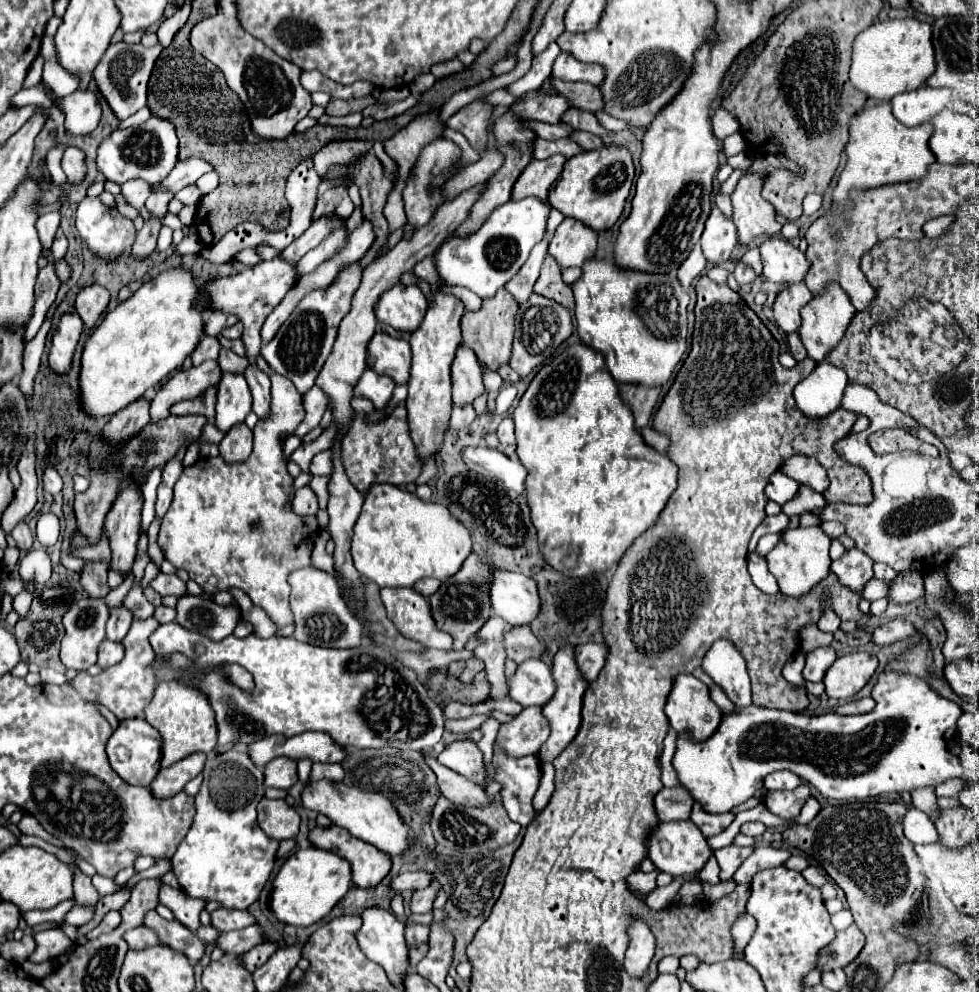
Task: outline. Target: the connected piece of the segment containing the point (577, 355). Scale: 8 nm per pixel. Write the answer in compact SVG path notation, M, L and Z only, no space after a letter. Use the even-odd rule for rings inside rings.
M572 345L568 347L564 353L556 355L550 365L544 365L536 377L532 379L530 387L526 389L526 393L522 395L518 407L514 409L512 415L514 423L516 423L516 445L518 445L518 459L524 463L528 475L526 475L526 501L532 513L532 523L538 529L538 551L540 555L546 559L546 563L550 563L550 567L554 567L556 571L562 571L562 575L566 577L574 577L574 579L582 579L586 575L598 575L598 573L606 573L610 571L620 559L622 555L630 549L630 543L634 543L634 539L638 539L638 535L646 533L656 521L660 511L666 507L666 501L670 499L670 495L676 489L676 471L678 467L662 453L654 451L652 447L648 447L640 433L634 429L634 417L628 405L622 403L620 395L618 395L618 385L616 381L610 377L606 365L604 365L604 357L598 355L596 351L592 351L586 345Z

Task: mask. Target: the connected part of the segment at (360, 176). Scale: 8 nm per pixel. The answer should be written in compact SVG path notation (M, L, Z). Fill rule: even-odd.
M364 155L358 163L354 163L350 167L354 183L360 187L360 195L362 195L362 213L364 217L372 223L374 233L376 233L376 241L374 247L370 247L370 255L366 255L366 259L362 259L362 269L368 267L374 259L386 255L388 251L388 221L382 213L384 205L386 205L386 197L392 191L392 183L390 179L384 175L380 161L374 155Z

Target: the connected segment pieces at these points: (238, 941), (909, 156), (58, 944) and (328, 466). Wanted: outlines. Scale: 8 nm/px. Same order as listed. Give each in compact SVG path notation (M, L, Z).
M250 925L246 929L240 931L228 931L218 939L218 945L224 949L224 953L236 953L236 955L244 955L246 951L250 951L252 947L260 945L264 941L264 931L260 929L260 925Z
M890 103L858 111L850 119L848 129L850 129L850 137L844 147L848 161L846 161L846 165L840 173L838 185L834 189L832 207L836 209L836 213L840 213L844 207L850 205L848 191L852 187L870 189L870 187L880 187L880 185L888 185L888 183L902 183L902 181L920 179L922 175L926 175L928 165L934 163L934 155L928 149L932 125L930 123L922 123L916 127L902 125L892 115Z
M58 927L36 933L34 939L36 939L36 951L32 953L30 961L36 961L36 963L46 961L46 959L56 959L58 955L62 955L72 945L72 941Z
M326 451L318 453L318 455L312 459L310 471L312 471L312 475L330 475L330 471L332 471L332 461L330 461L330 455L328 455Z

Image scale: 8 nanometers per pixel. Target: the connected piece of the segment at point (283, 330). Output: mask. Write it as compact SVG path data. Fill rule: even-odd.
M352 263L338 275L338 279L332 283L330 289L306 295L298 303L294 313L286 319L286 323L278 329L274 339L262 345L260 349L262 357L272 367L272 371L276 371L278 375L286 375L286 379L290 379L302 395L314 385L324 361L332 351L338 325L350 311L350 299L360 285L360 277L362 277L360 265Z

